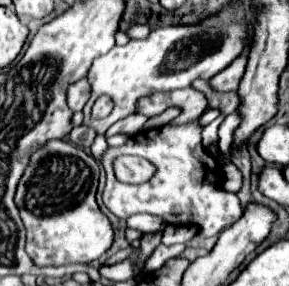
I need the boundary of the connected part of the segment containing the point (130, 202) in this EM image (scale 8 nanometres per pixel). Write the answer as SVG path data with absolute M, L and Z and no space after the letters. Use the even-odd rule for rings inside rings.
M196 122L184 126L162 126L152 130L142 130L140 134L128 138L128 142L120 148L110 148L102 166L106 170L106 186L102 192L102 200L106 208L118 216L120 220L128 220L138 212L160 216L166 224L194 224L198 226L202 236L216 236L224 228L232 226L240 216L240 200L236 194L224 192L220 188L220 164L206 154L200 138L200 126ZM122 154L134 154L150 160L156 166L156 174L144 184L122 184L114 176L114 160Z

